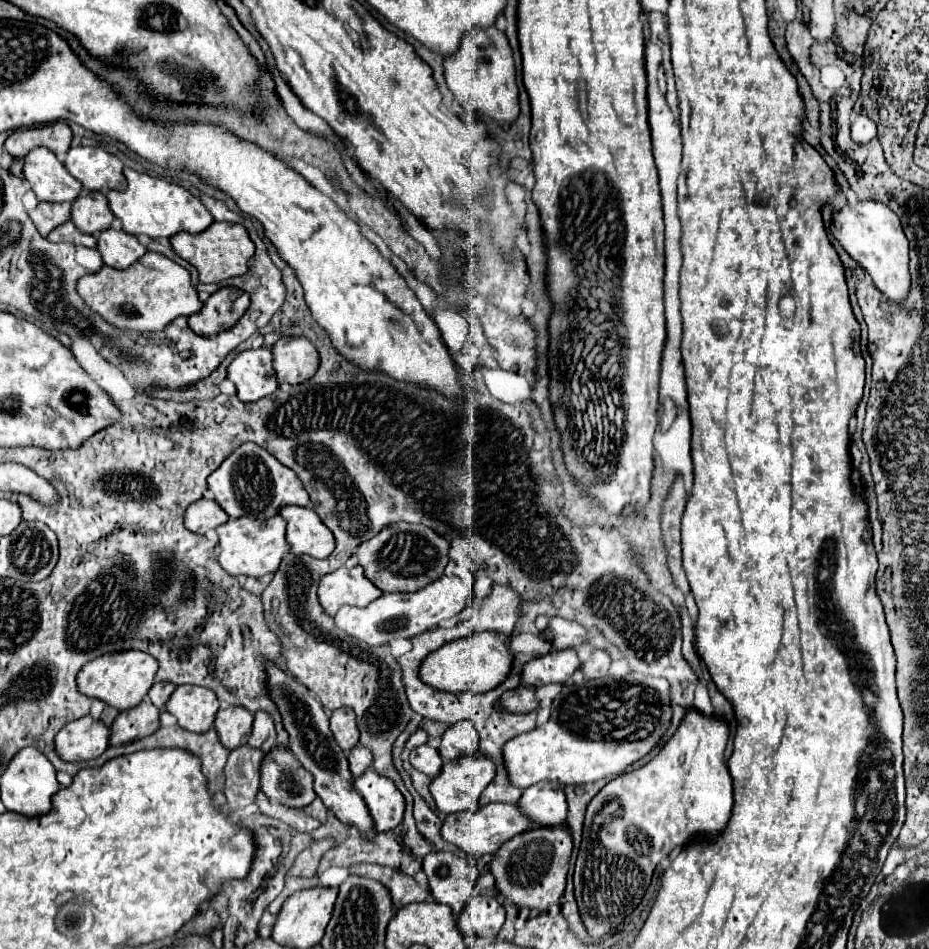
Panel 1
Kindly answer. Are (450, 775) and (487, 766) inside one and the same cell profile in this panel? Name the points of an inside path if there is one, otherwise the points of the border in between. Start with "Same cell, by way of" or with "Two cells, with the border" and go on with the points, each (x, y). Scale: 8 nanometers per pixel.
Same cell, by way of (477, 766)

